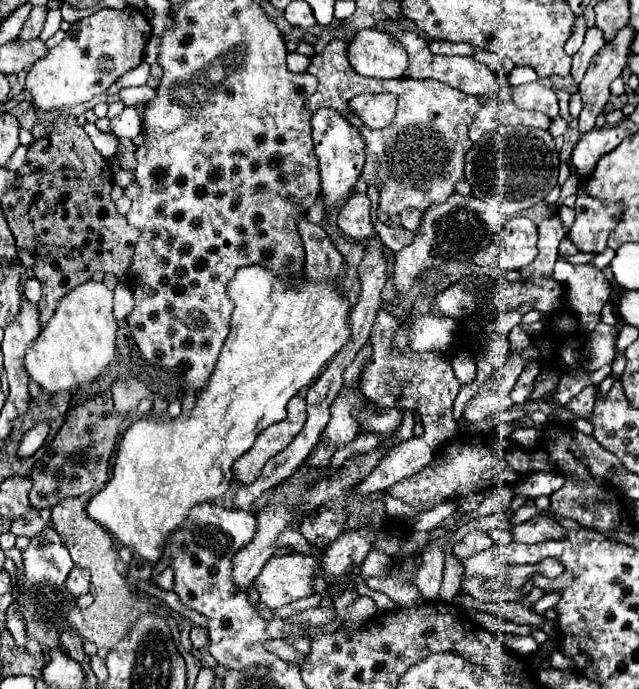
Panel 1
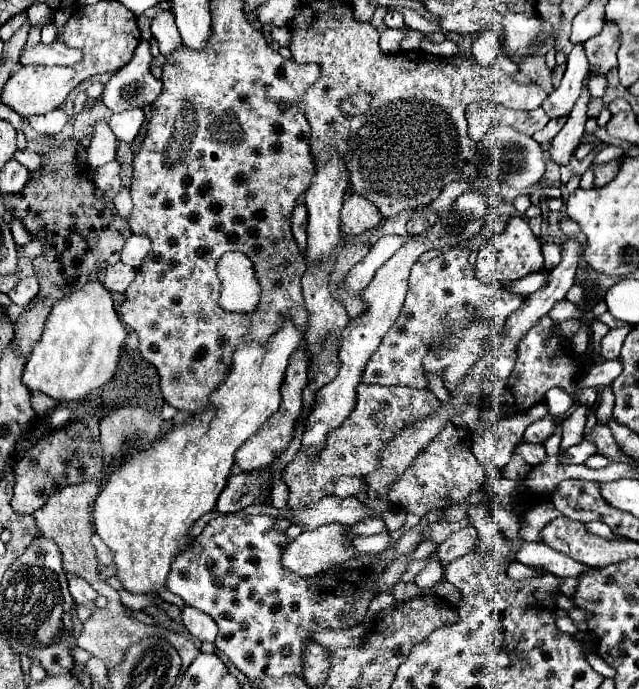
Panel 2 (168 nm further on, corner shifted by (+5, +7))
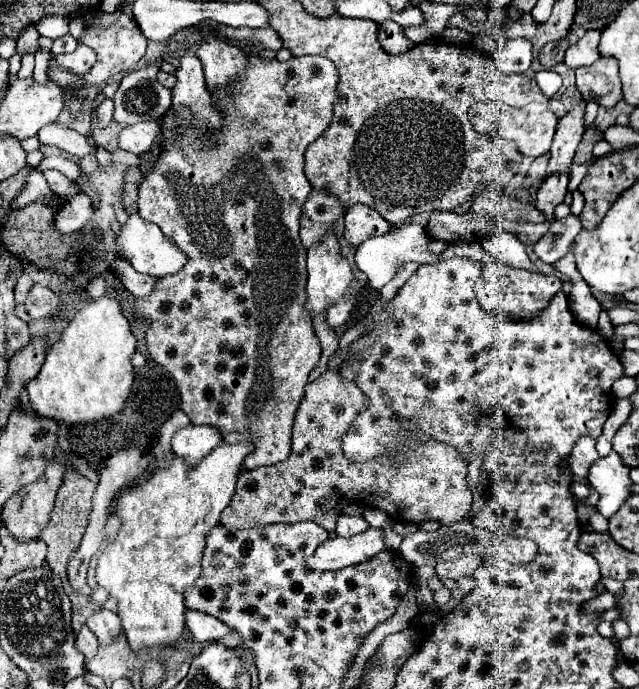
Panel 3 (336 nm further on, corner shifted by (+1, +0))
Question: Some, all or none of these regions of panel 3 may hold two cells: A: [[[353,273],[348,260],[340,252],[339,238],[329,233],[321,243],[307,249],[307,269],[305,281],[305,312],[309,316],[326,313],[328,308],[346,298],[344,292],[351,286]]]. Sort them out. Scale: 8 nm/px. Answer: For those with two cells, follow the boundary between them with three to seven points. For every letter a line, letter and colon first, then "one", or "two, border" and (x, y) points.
A: one

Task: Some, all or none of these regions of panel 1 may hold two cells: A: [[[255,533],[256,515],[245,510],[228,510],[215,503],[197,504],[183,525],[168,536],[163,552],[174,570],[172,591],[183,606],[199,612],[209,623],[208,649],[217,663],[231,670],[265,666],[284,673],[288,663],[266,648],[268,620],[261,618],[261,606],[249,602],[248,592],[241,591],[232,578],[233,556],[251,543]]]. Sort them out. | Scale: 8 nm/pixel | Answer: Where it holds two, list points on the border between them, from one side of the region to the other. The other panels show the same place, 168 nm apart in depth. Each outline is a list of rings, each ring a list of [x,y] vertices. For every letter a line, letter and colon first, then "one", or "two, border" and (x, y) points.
A: one

